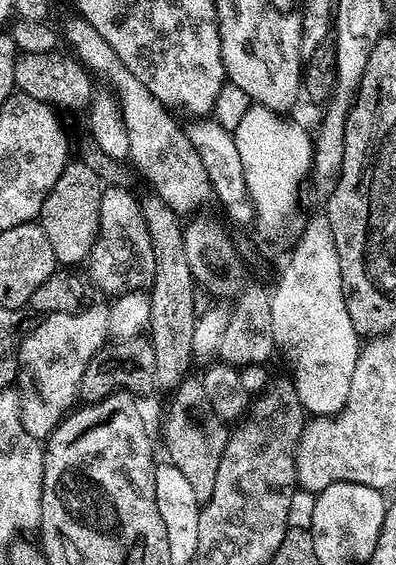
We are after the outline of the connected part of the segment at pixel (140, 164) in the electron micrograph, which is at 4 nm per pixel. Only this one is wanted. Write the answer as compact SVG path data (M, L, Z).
M76 19L68 27L68 37L75 45L75 54L79 60L93 74L102 73L112 76L111 84L119 98L122 117L125 119L126 132L129 135L129 153L127 160L141 178L148 180L148 185L155 196L168 204L177 214L195 214L195 209L200 209L213 196L212 184L208 182L206 167L202 167L202 159L190 143L185 126L179 125L171 117L169 106L163 105L150 91L146 91L146 83L138 83L134 75L118 59L114 47L94 31L94 27L88 21Z

